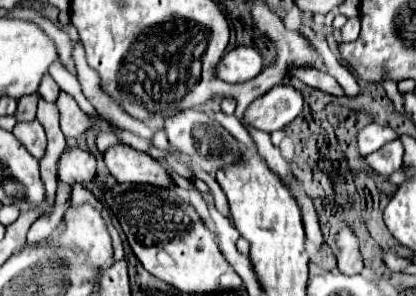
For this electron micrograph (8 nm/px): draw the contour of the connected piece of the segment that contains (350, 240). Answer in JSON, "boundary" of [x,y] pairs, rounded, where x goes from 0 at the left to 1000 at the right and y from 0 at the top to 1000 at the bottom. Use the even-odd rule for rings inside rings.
{"boundary":[[[822,770],[813,784],[813,838],[817,851],[808,858],[808,875],[815,916],[837,932],[865,926],[875,885],[861,845],[861,804],[841,770]]]}

